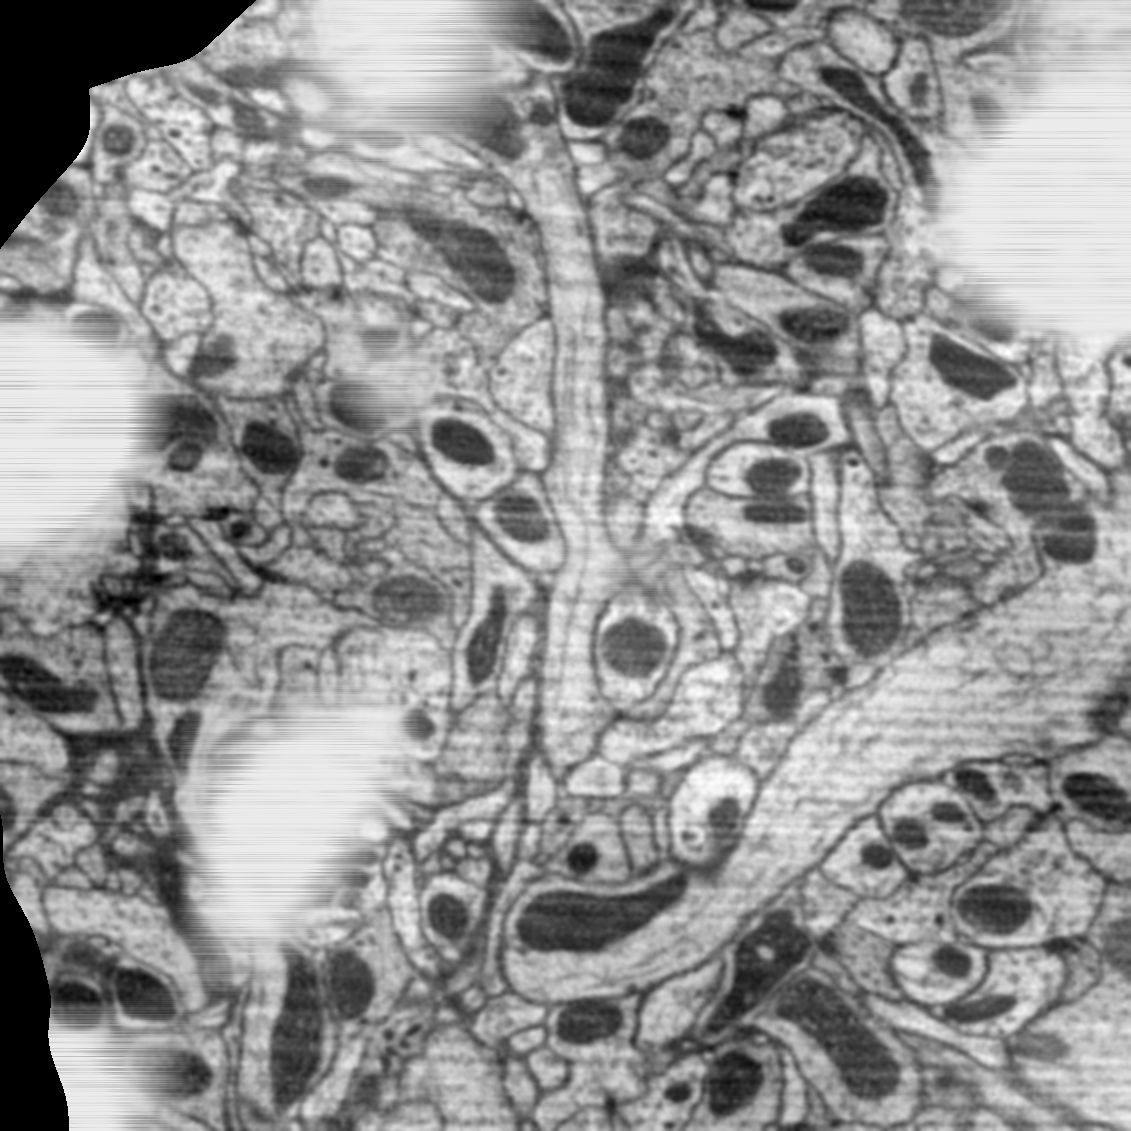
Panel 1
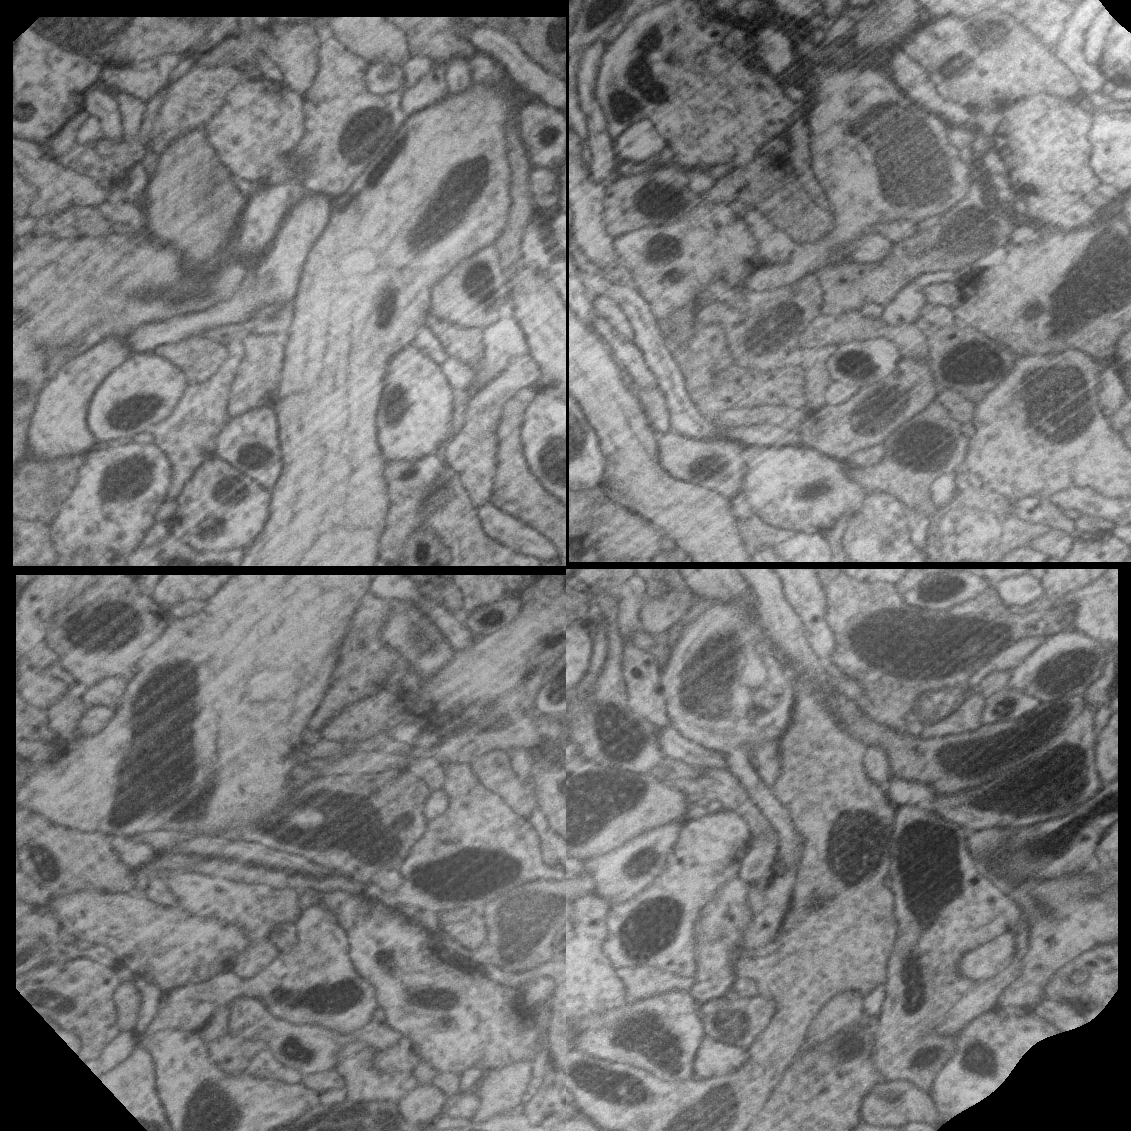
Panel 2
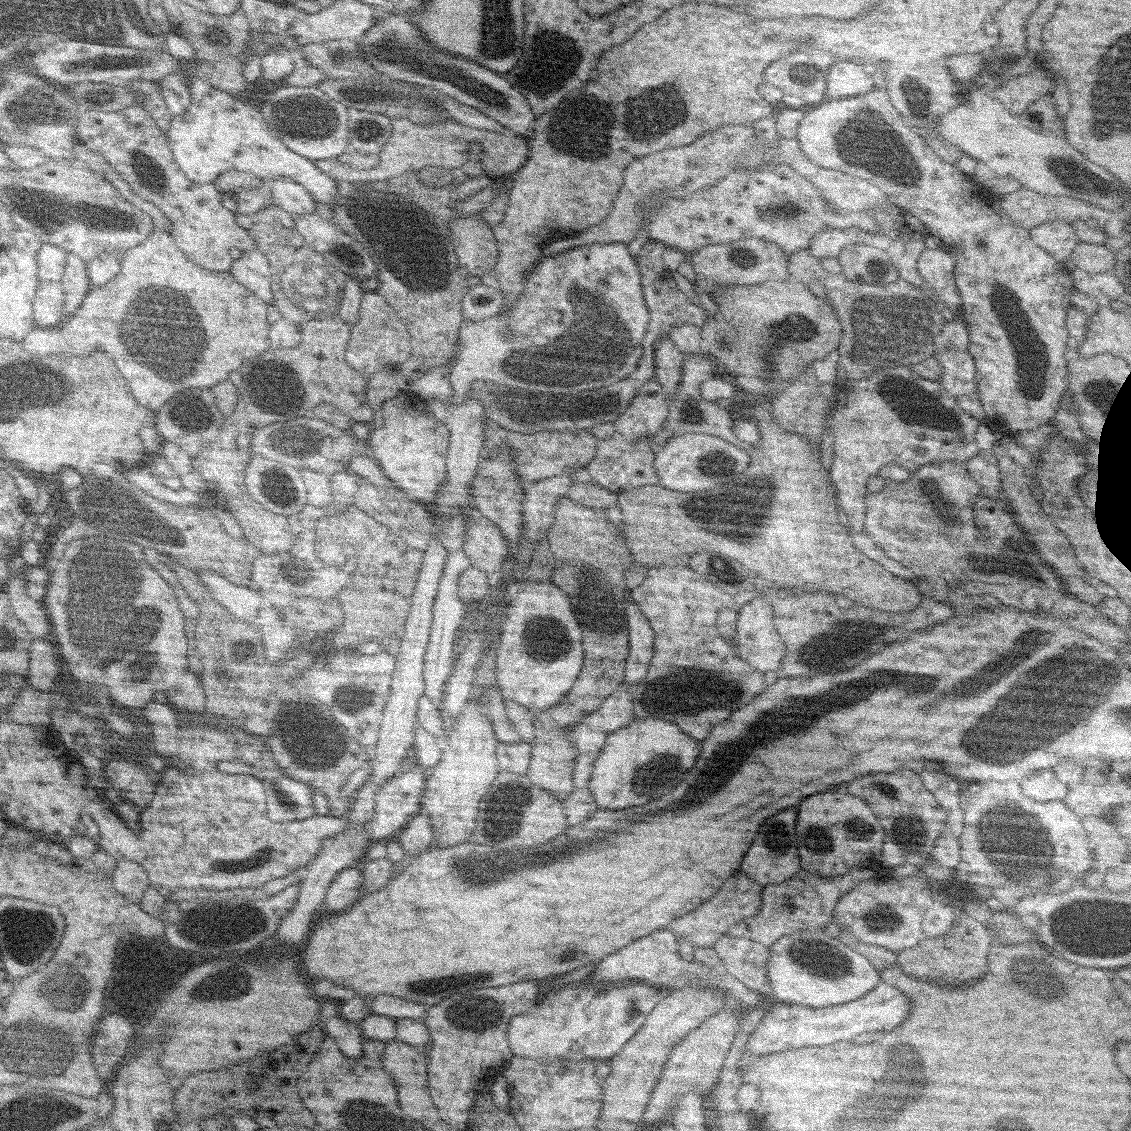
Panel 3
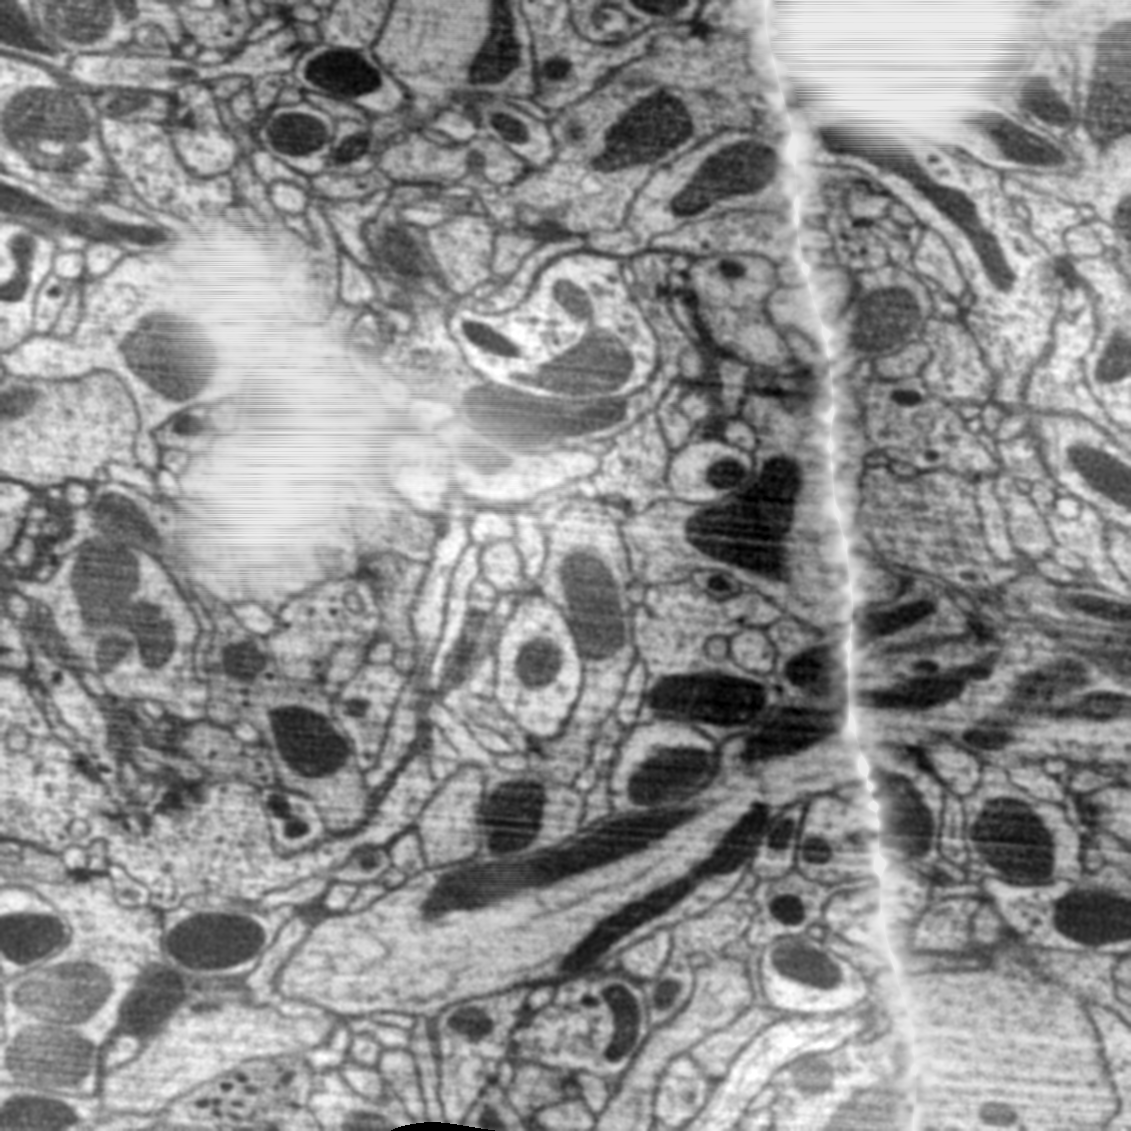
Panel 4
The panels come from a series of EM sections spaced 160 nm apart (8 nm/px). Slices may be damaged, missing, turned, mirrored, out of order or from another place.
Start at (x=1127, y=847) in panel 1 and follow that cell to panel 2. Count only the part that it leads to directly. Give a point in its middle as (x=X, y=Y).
(x=28, y=623)

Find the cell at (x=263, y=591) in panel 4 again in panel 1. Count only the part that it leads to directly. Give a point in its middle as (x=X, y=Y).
(x=407, y=597)

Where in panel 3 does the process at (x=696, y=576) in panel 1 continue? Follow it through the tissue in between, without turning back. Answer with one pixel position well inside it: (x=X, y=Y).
(x=641, y=634)

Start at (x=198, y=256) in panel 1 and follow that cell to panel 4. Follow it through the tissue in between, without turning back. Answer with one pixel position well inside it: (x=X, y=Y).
(x=176, y=345)

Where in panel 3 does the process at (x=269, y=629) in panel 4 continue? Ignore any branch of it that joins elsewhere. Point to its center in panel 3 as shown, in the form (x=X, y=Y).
(x=244, y=602)

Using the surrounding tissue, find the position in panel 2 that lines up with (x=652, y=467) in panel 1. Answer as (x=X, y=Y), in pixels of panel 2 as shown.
(x=638, y=598)

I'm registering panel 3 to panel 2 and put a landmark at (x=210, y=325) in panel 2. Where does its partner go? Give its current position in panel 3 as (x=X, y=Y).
(x=722, y=977)

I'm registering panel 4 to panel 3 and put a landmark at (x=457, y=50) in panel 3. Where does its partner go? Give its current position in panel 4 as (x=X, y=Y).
(x=458, y=62)

